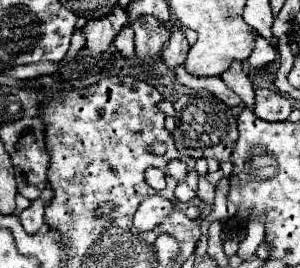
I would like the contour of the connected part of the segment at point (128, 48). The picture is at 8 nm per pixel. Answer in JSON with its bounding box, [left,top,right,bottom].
[115,26,135,58]

